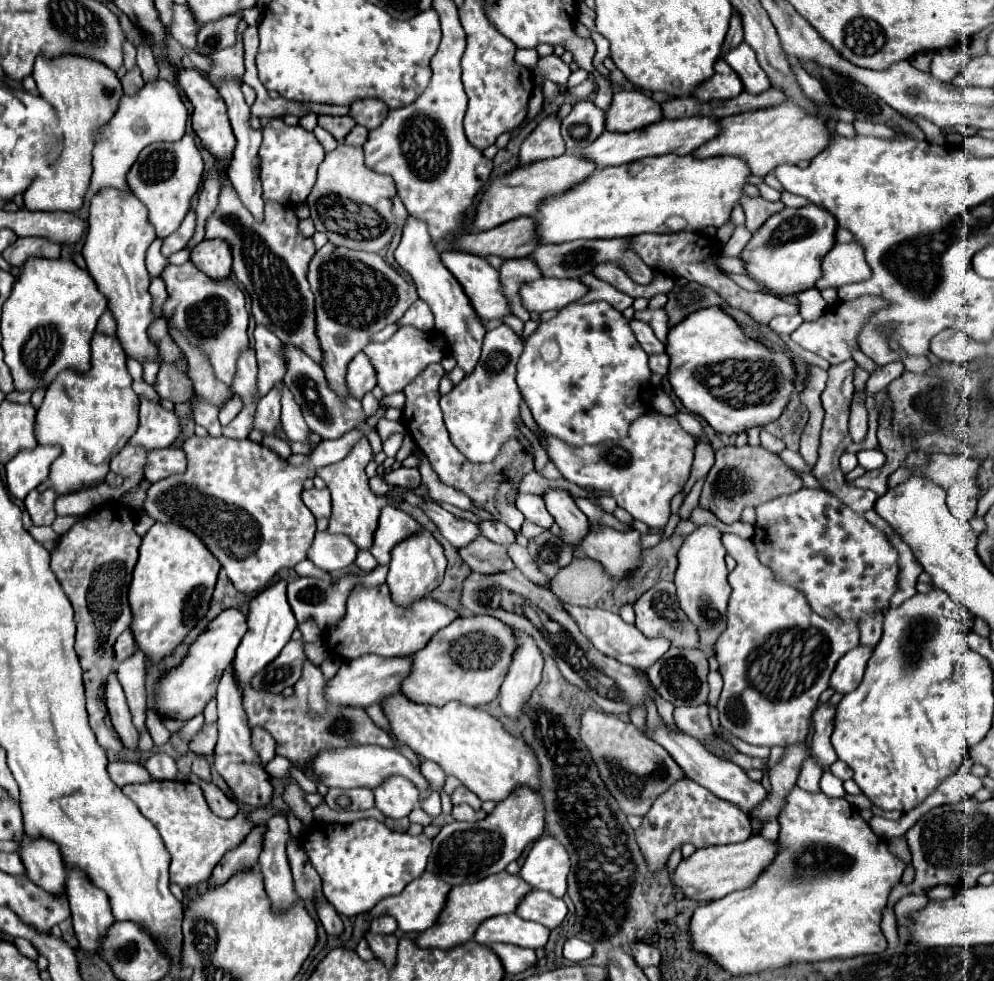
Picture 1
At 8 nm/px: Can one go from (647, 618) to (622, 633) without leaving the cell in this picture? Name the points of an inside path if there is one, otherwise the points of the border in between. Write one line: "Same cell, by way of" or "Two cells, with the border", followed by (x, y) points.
Two cells, with the border (635, 625), (646, 638), (666, 638), (666, 640), (670, 641), (671, 647)

